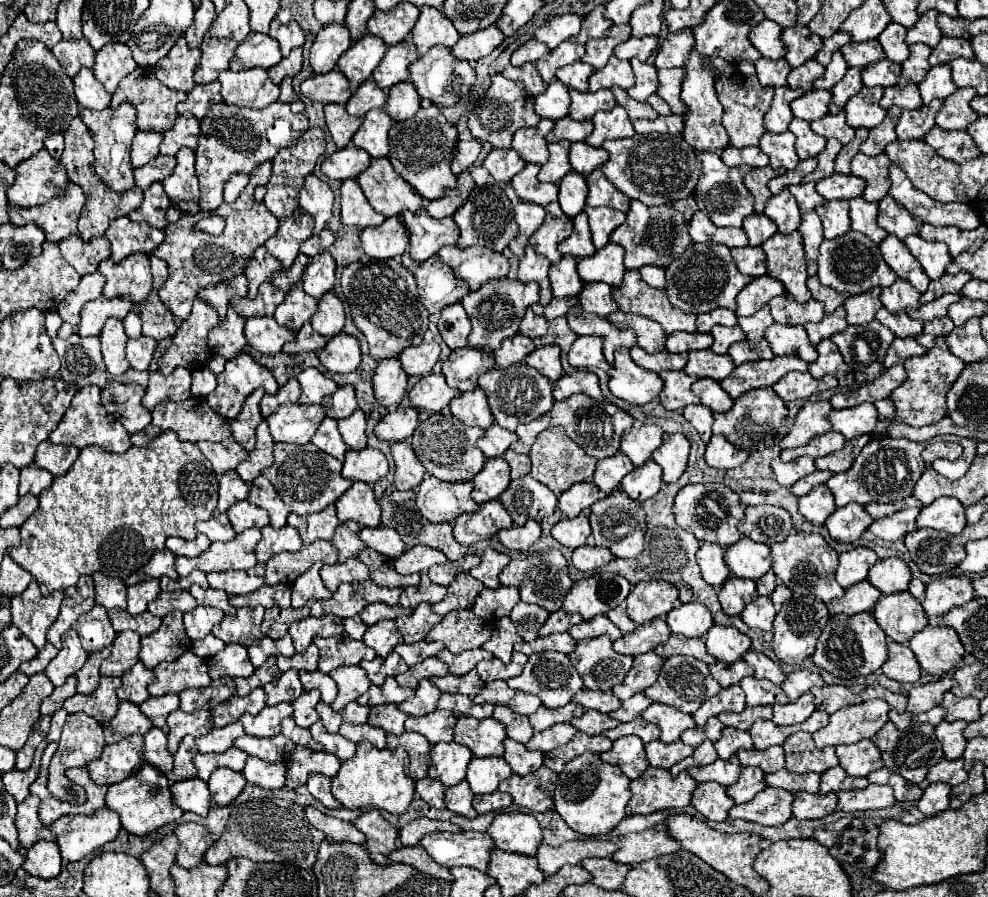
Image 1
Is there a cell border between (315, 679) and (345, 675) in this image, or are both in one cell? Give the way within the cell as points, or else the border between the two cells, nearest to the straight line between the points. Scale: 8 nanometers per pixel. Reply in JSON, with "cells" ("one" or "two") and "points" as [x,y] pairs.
{"cells":"two","points":[[329,674],[334,679],[334,682],[336,682],[337,684],[337,696],[331,705]]}

